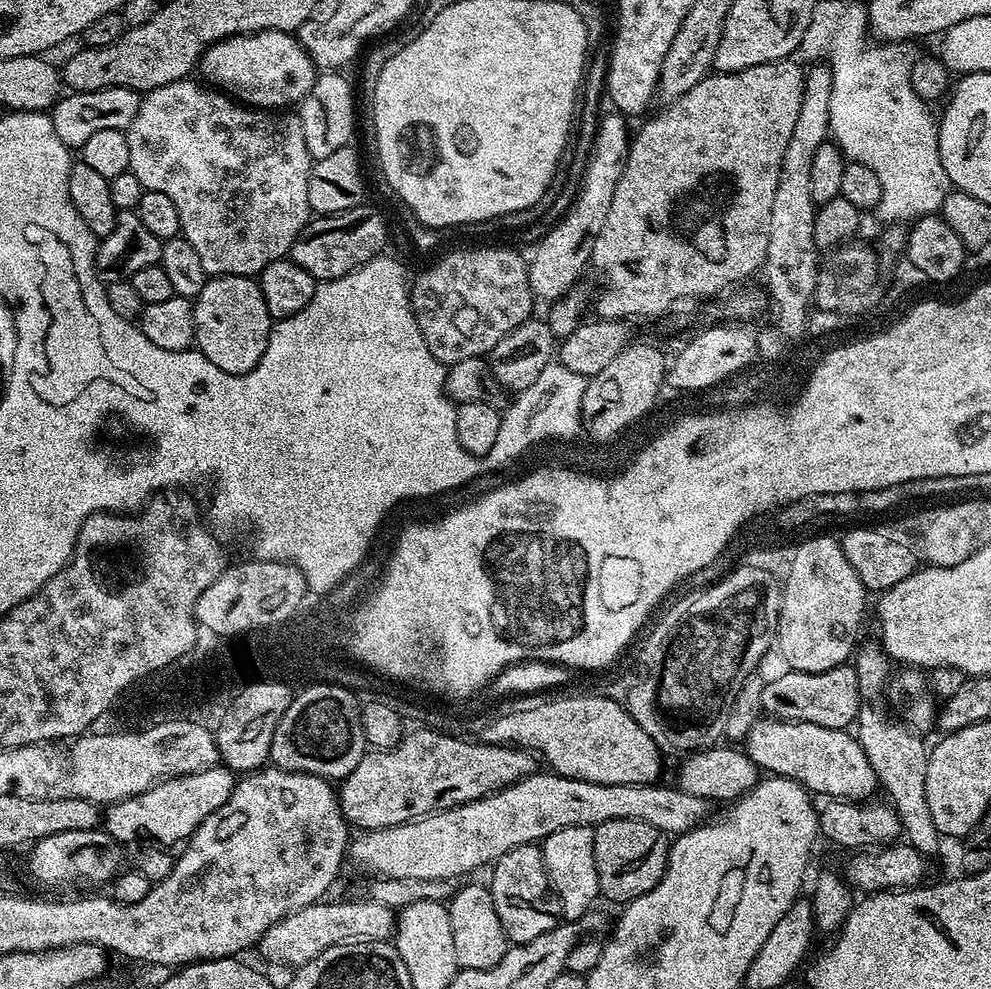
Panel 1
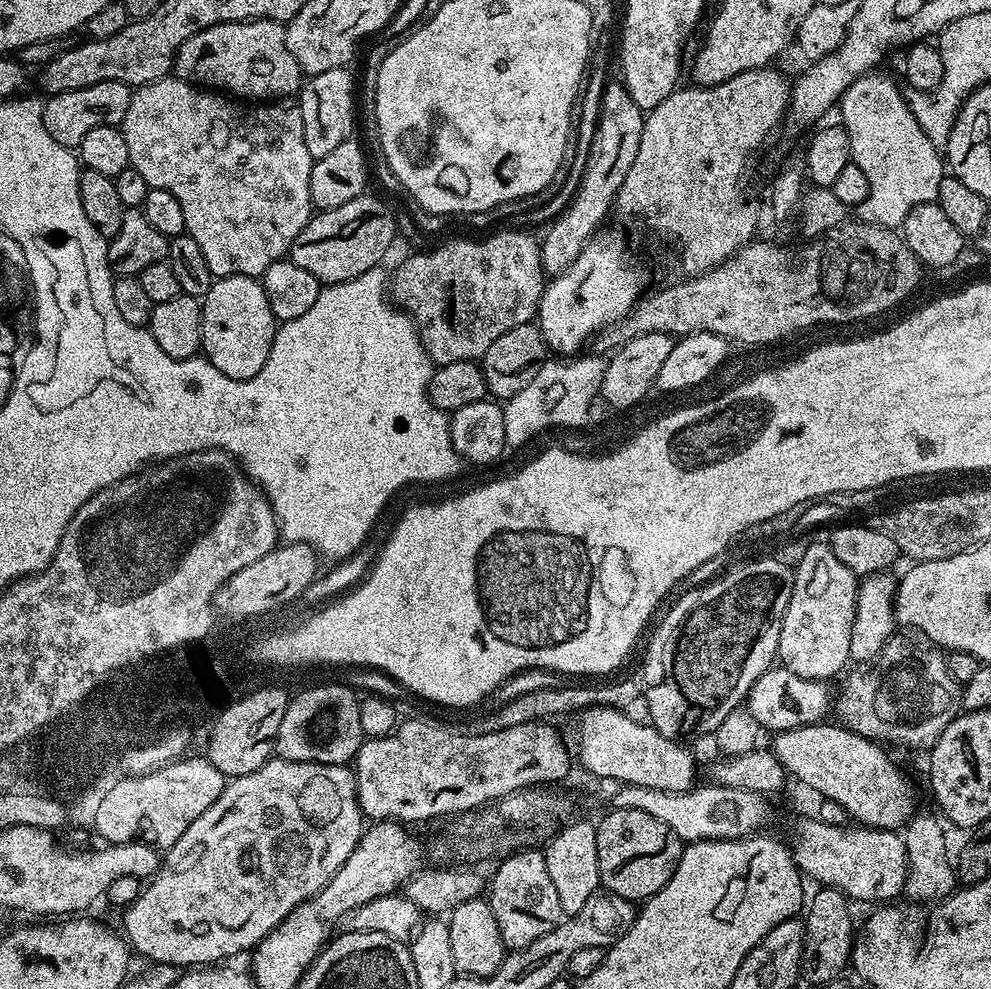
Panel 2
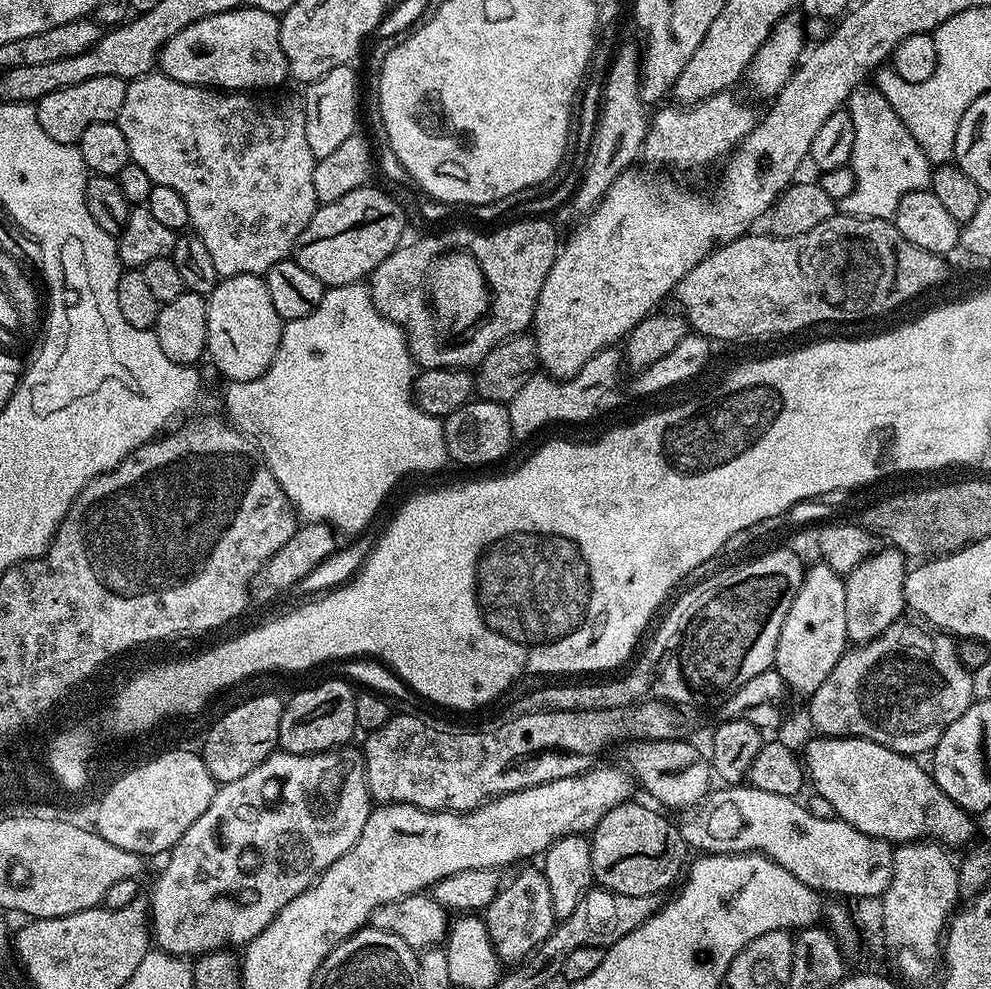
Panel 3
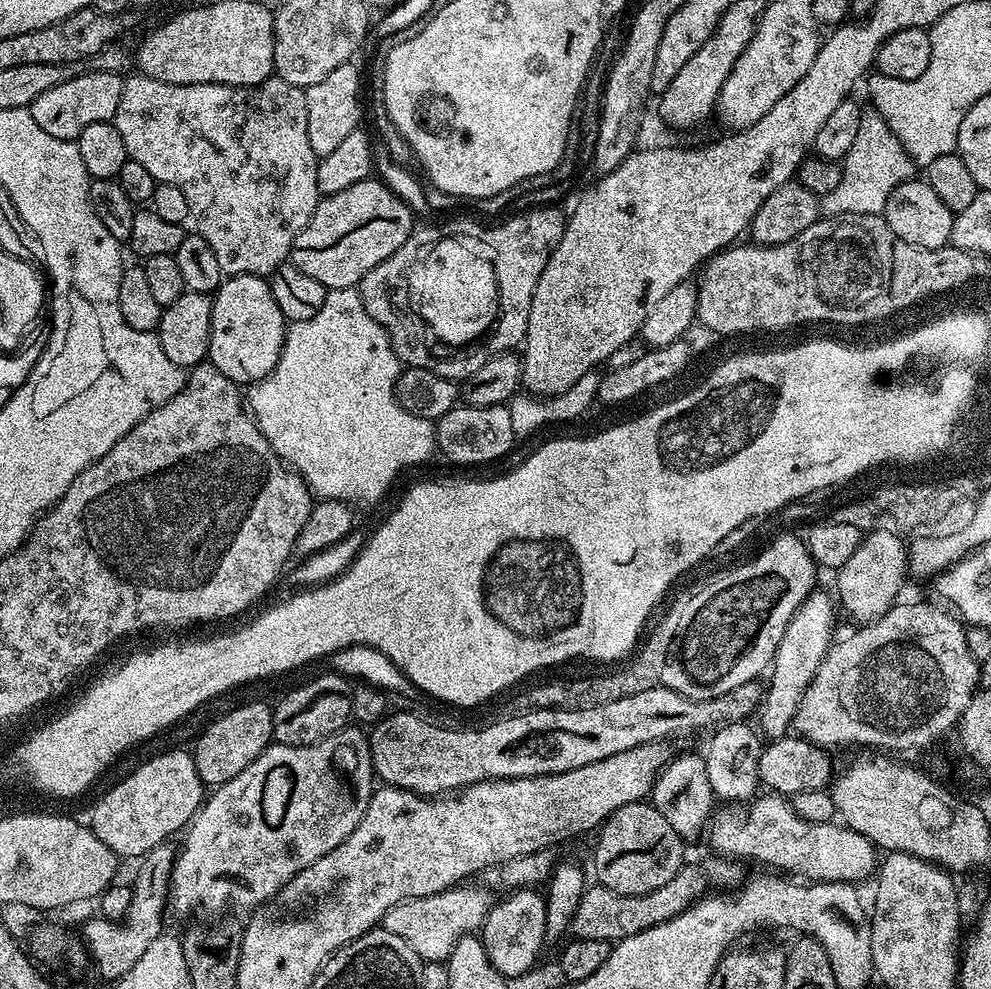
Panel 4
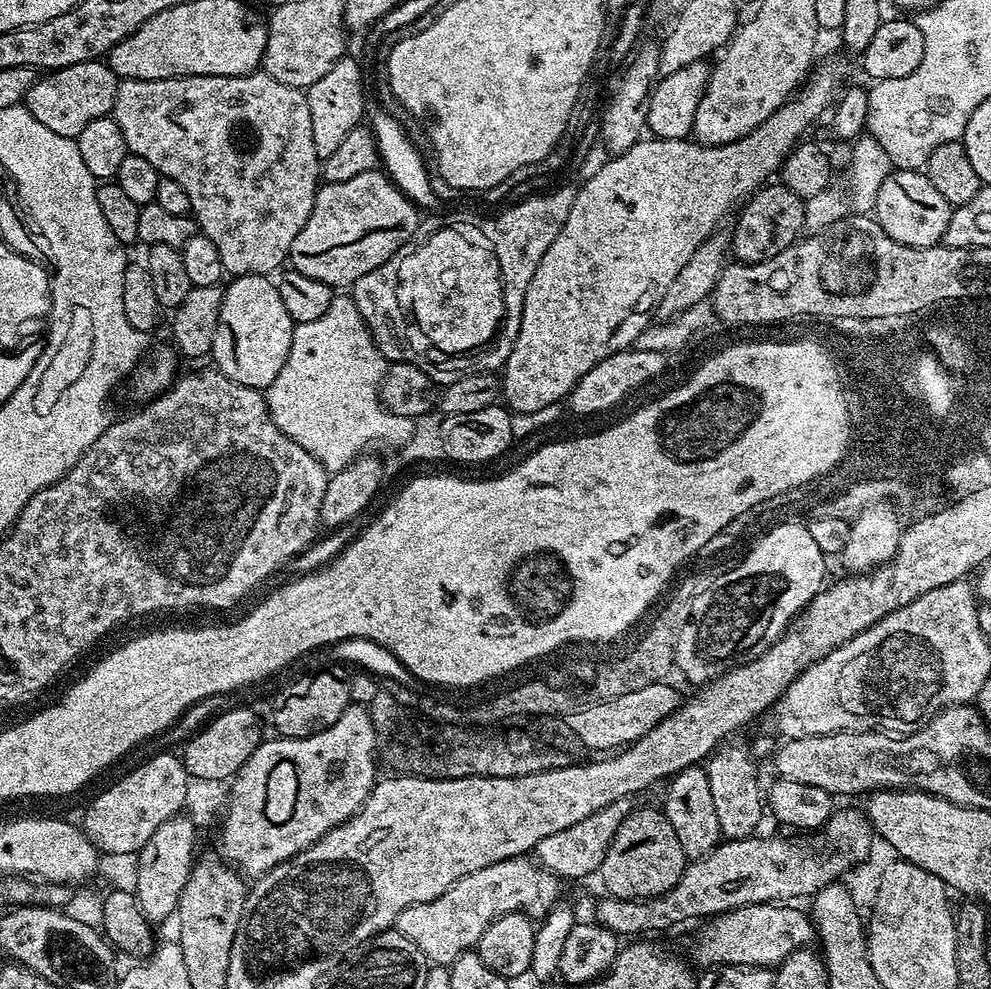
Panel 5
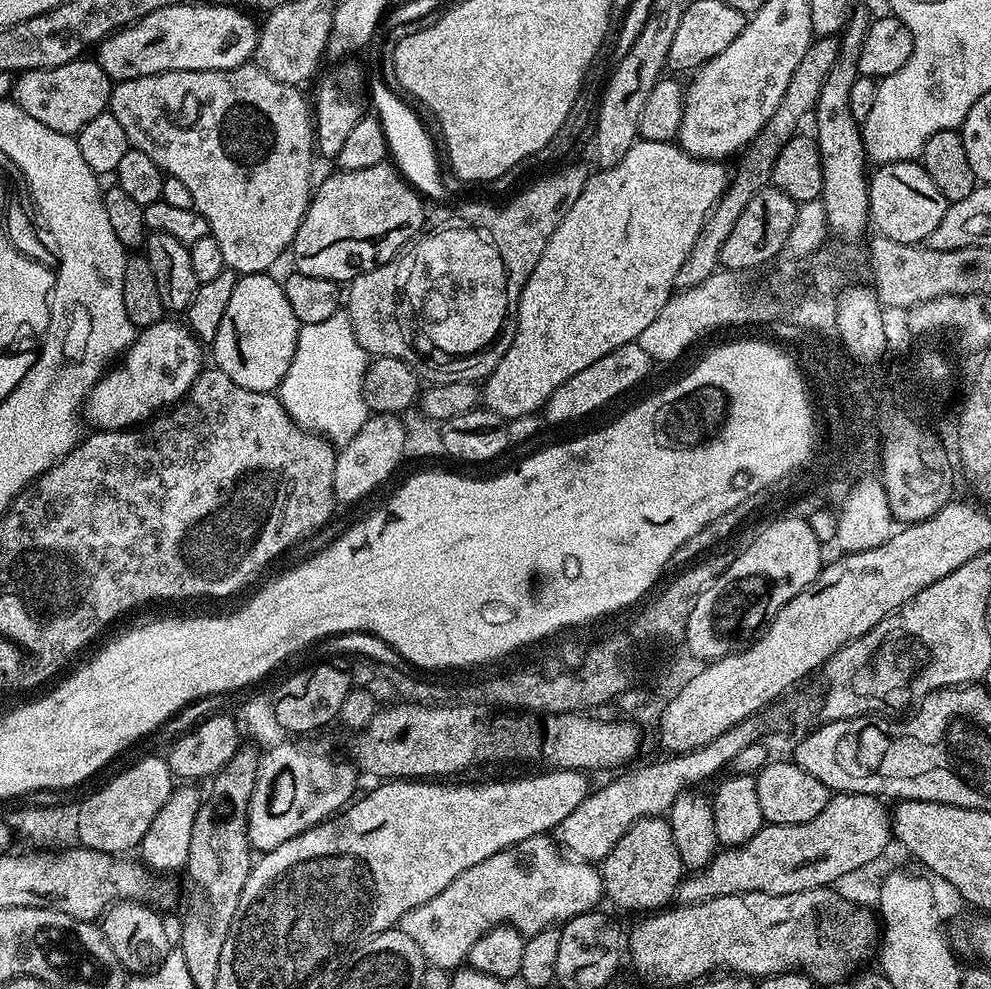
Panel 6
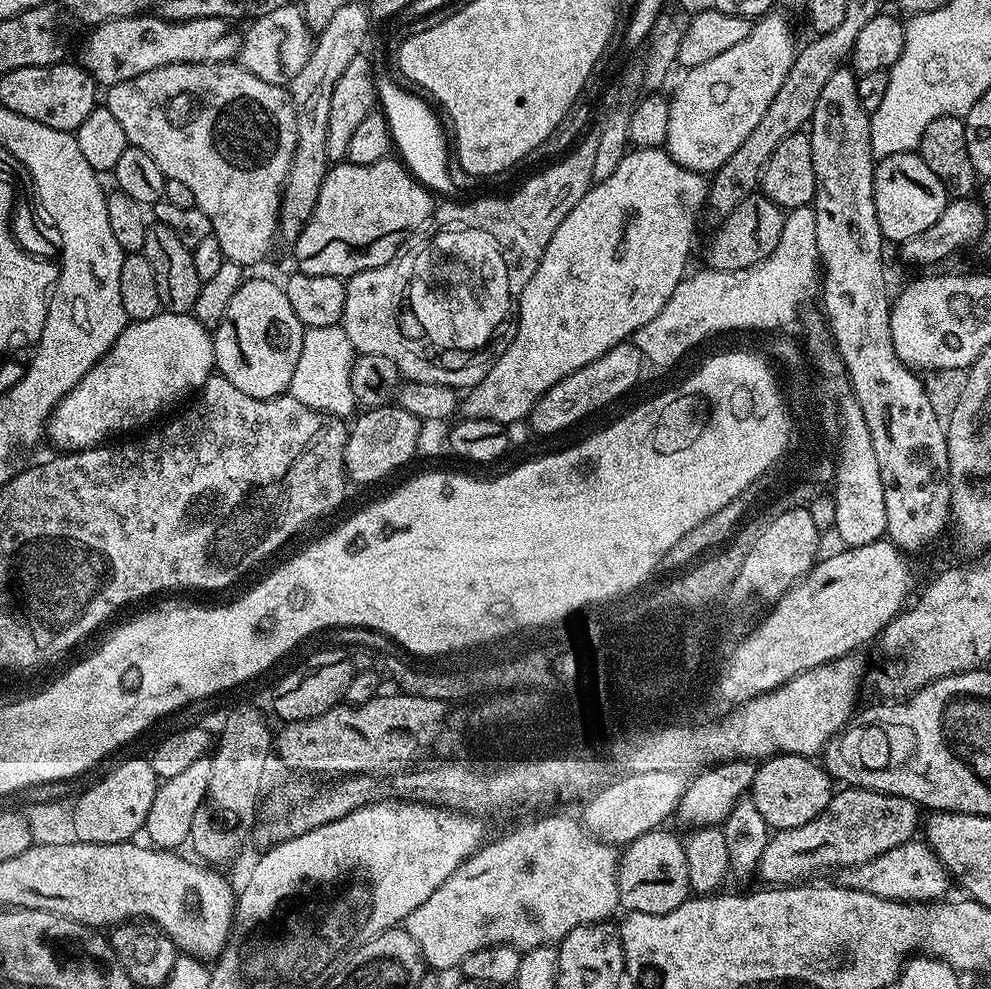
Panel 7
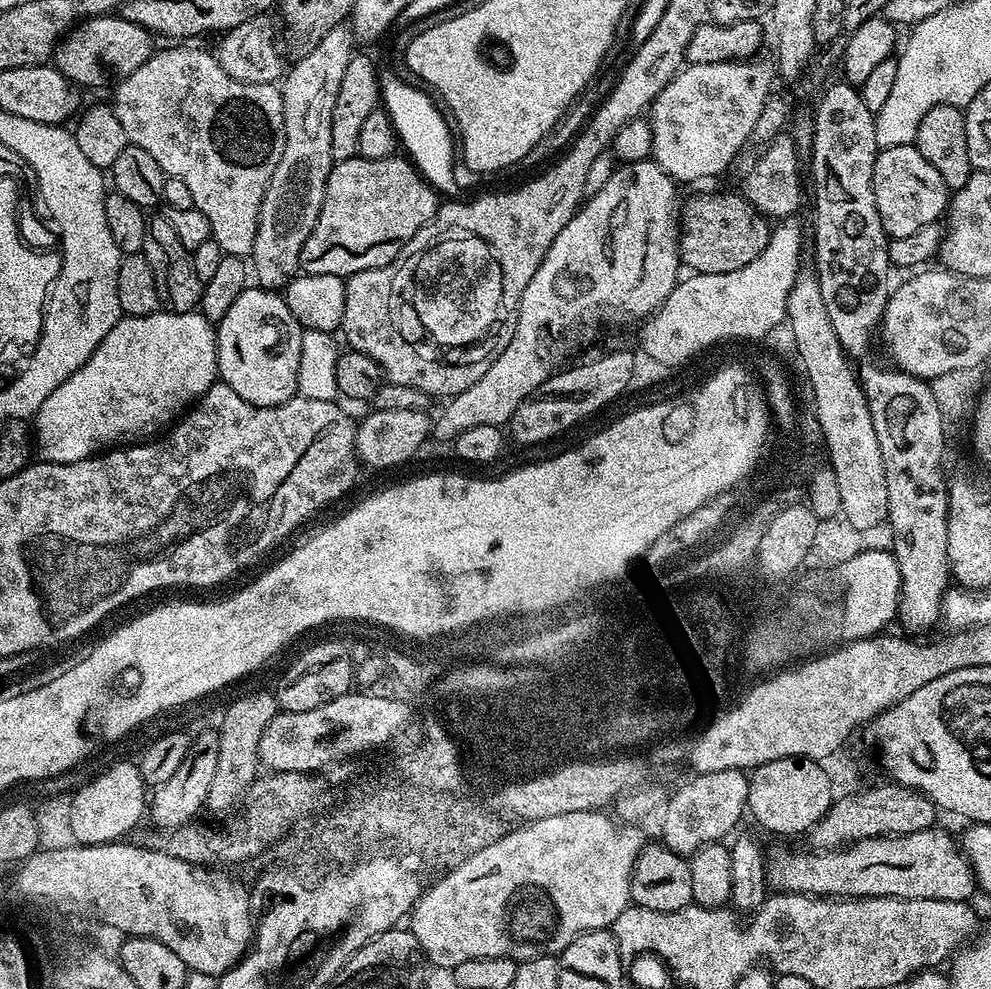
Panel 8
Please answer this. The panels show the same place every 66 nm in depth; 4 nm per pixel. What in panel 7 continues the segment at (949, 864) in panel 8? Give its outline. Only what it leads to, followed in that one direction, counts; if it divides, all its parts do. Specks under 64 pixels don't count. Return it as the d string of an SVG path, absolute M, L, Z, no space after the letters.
M916 838L894 846L894 850L886 850L886 854L878 854L878 858L868 864L847 869L843 876L843 887L857 888L860 892L869 892L883 900L936 902L949 895L947 892L950 877L944 869L944 864L932 853L927 843Z

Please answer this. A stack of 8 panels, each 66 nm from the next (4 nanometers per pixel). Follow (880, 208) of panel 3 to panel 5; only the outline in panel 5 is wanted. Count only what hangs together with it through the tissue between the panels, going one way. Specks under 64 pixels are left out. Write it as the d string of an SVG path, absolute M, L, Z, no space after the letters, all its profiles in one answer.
M863 135L851 145L852 157L848 160L848 177L844 180L844 189L830 186L822 194L814 194L804 201L804 232L811 234L826 230L834 222L849 214L868 214L875 209L878 190L882 182L894 171L886 150L873 136Z

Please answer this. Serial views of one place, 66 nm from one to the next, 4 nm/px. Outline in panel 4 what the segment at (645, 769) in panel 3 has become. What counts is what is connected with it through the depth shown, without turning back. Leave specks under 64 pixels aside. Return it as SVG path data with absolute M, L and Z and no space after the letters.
M692 752L673 755L667 766L656 776L650 803L658 810L658 814L662 814L662 818L666 818L666 822L670 822L670 826L674 826L674 830L678 830L686 842L692 842L699 836L701 839L714 811L714 797L703 755L696 753L695 756Z

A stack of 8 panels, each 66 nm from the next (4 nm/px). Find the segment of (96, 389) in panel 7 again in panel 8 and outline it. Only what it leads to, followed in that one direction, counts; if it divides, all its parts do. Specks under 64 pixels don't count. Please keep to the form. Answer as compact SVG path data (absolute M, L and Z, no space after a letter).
M161 310L149 316L124 316L114 330L102 338L98 350L94 350L94 354L90 354L90 358L86 358L86 362L78 366L78 370L74 370L74 374L70 374L70 378L66 378L66 382L62 382L62 386L58 386L58 390L54 390L36 411L35 451L40 451L41 461L69 464L89 460L105 450L151 441L217 380L216 328L213 321L207 320L199 310Z

